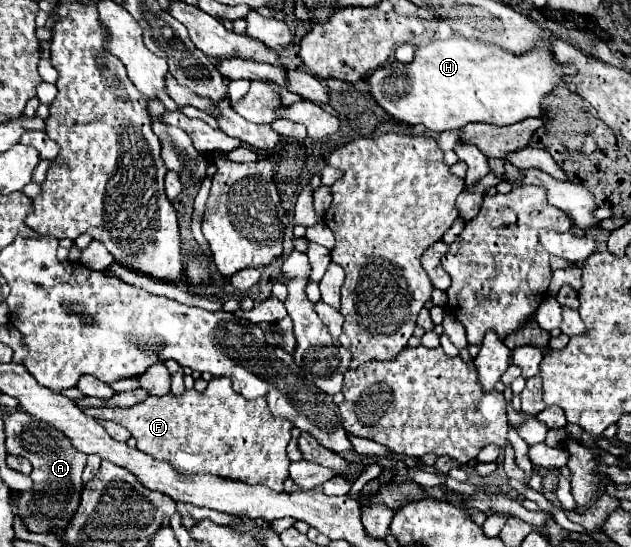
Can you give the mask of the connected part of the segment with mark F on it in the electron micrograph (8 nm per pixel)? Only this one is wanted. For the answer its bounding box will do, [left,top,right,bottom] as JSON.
[84,378,294,492]

